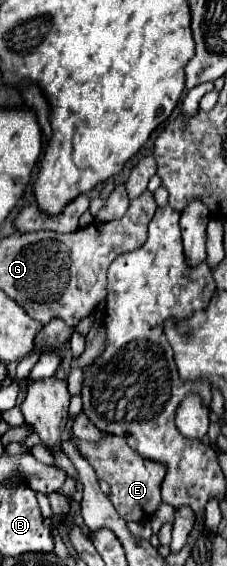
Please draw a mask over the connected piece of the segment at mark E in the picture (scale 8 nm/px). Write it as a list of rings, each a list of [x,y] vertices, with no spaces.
[[[105,435],[97,443],[81,441],[77,437],[71,437],[69,441],[75,443],[79,453],[95,469],[97,479],[109,483],[109,487],[111,487],[109,501],[113,503],[113,507],[125,521],[147,521],[157,511],[157,507],[161,503],[161,483],[167,473],[167,467],[163,463],[159,465],[157,461],[141,457],[117,435]]]

